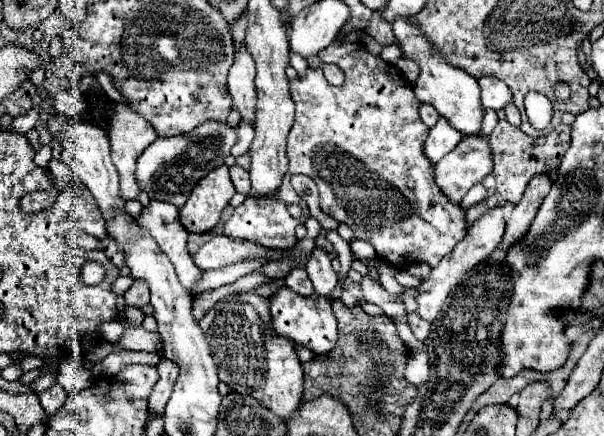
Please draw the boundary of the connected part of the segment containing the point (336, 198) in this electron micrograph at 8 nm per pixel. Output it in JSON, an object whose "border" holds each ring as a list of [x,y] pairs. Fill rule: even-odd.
{"border":[[[351,18],[341,28],[335,42],[319,52],[319,58],[327,64],[337,64],[345,72],[345,82],[341,86],[331,86],[321,68],[309,68],[305,78],[297,78],[291,82],[291,96],[297,104],[295,108],[295,124],[287,138],[287,156],[289,170],[283,176],[283,184],[275,196],[247,196],[241,206],[235,208],[233,216],[225,224],[225,234],[233,238],[255,240],[263,246],[271,248],[289,248],[297,242],[295,228],[305,224],[309,218],[309,208],[303,198],[297,196],[289,178],[291,174],[307,174],[319,186],[319,204],[325,214],[333,216],[337,222],[345,222],[355,232],[355,238],[369,242],[377,256],[389,266],[401,270],[413,262],[425,262],[435,268],[445,254],[449,254],[469,232],[469,224],[465,220],[465,210],[461,204],[451,204],[439,186],[435,184],[435,168],[423,156],[423,144],[427,140],[427,124],[419,118],[419,100],[413,94],[411,84],[403,78],[403,74],[387,64],[381,56],[369,54],[359,42],[343,42],[343,36],[349,34]],[[285,204],[299,204],[303,208],[301,218],[289,216]]]}

